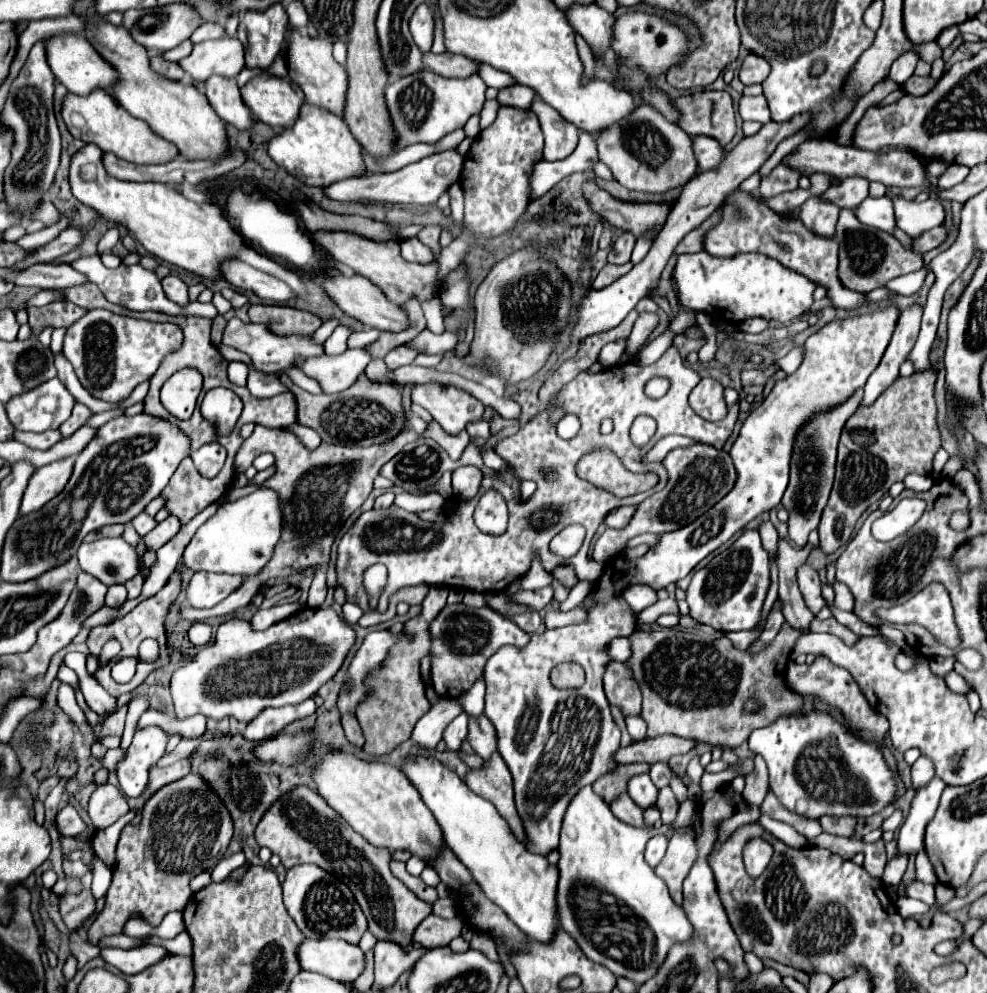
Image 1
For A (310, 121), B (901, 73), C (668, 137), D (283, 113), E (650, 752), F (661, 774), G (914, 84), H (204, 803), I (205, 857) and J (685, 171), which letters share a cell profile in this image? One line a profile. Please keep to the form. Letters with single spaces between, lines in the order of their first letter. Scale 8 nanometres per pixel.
A
B
C J
D
E
F
G
H I

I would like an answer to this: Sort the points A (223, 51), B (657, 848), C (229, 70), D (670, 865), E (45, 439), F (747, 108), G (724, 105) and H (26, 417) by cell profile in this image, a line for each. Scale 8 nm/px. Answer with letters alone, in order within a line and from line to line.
A C
B
D
E
F
G
H

